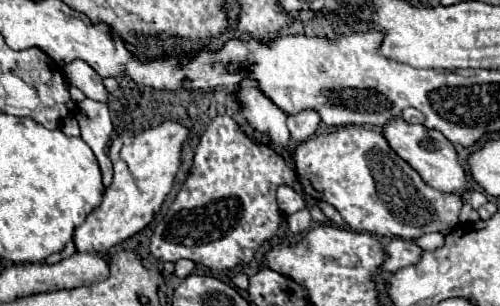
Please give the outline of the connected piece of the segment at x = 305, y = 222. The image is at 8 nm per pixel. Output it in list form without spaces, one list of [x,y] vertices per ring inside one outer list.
[[[305,196],[305,198],[307,198],[307,202],[309,202],[307,210],[301,210],[301,212],[297,212],[297,214],[287,216],[287,226],[289,226],[289,230],[291,230],[293,234],[301,234],[301,232],[307,232],[307,230],[311,228],[311,216],[309,216],[309,210],[315,206],[315,200],[309,198],[309,196]]]

